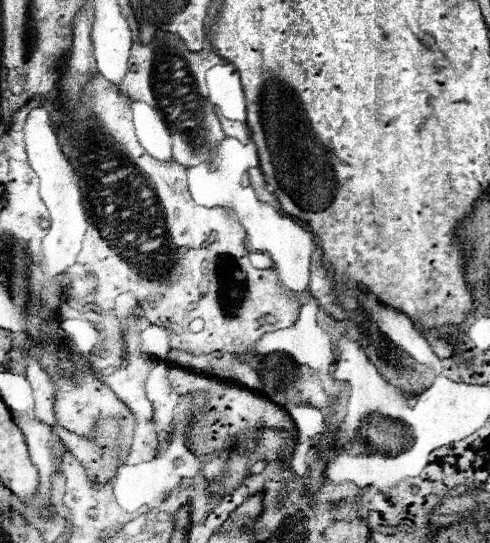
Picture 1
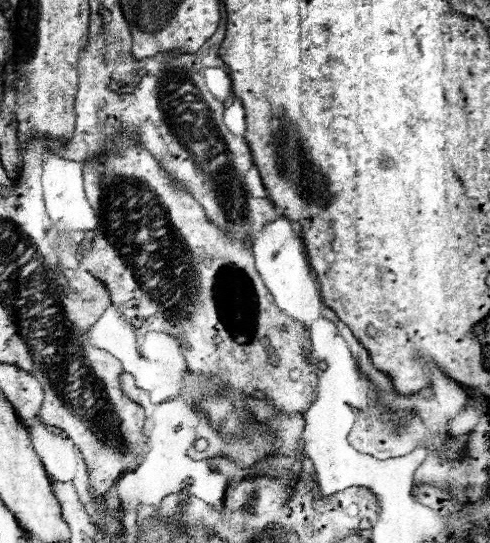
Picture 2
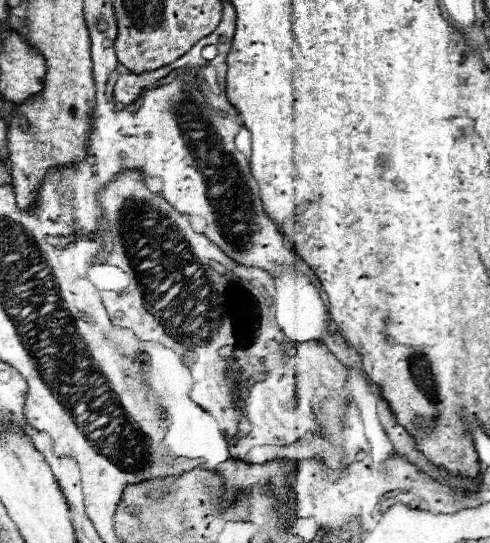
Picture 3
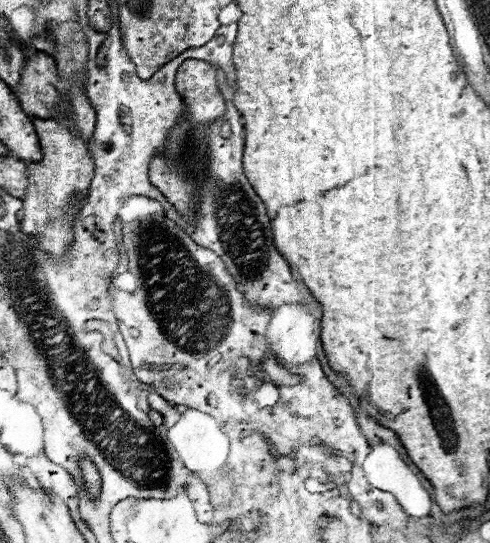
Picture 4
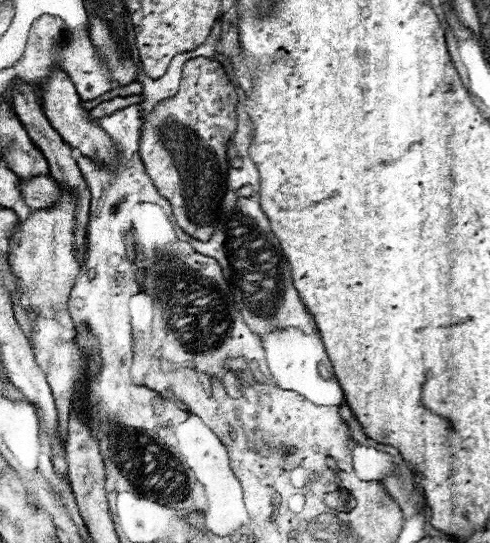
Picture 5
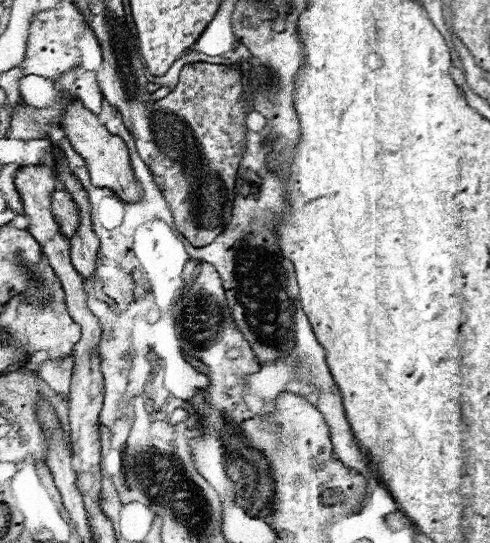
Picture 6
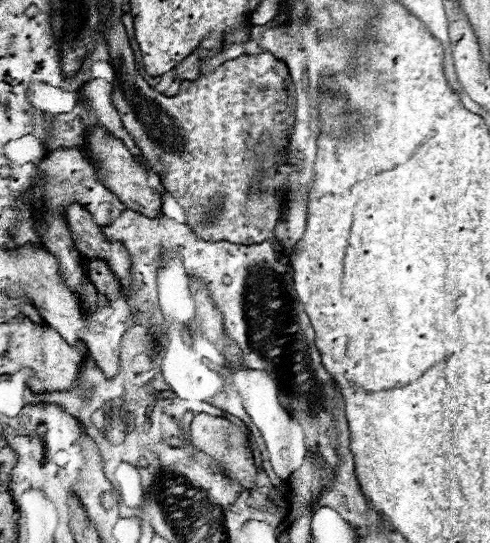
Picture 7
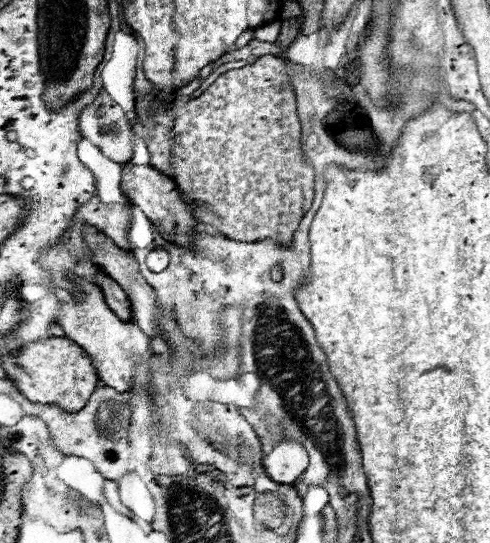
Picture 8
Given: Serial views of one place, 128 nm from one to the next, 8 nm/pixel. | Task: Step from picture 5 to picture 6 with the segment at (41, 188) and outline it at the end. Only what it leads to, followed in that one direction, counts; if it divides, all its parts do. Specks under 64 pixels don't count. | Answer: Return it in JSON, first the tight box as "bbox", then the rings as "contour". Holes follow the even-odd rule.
{"bbox":[52,190,80,238],"contour":[[[56,190],[54,200],[52,200],[52,212],[54,218],[58,220],[62,232],[72,238],[76,234],[76,228],[80,224],[80,212],[72,200],[72,196],[66,190]]]}

